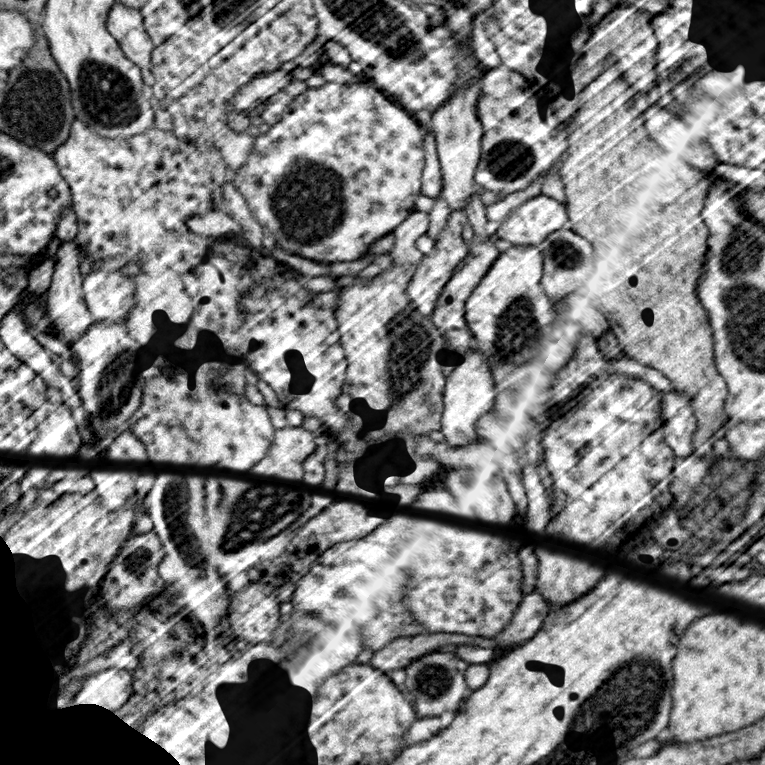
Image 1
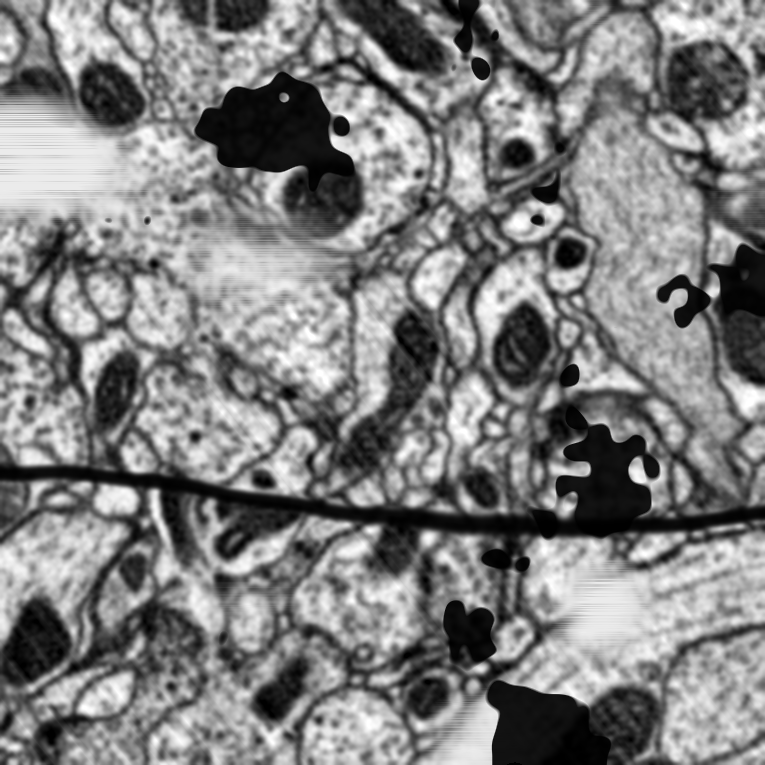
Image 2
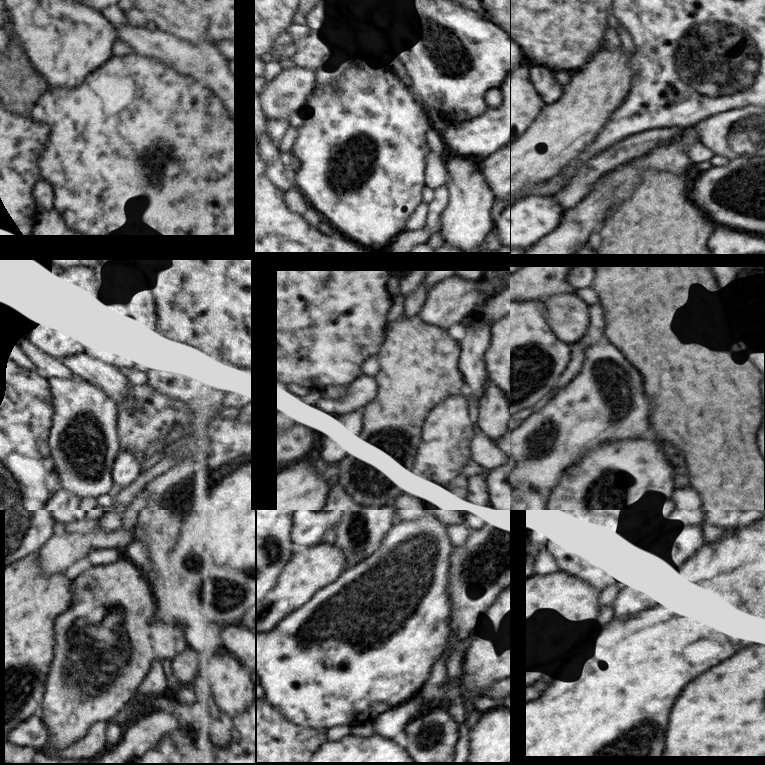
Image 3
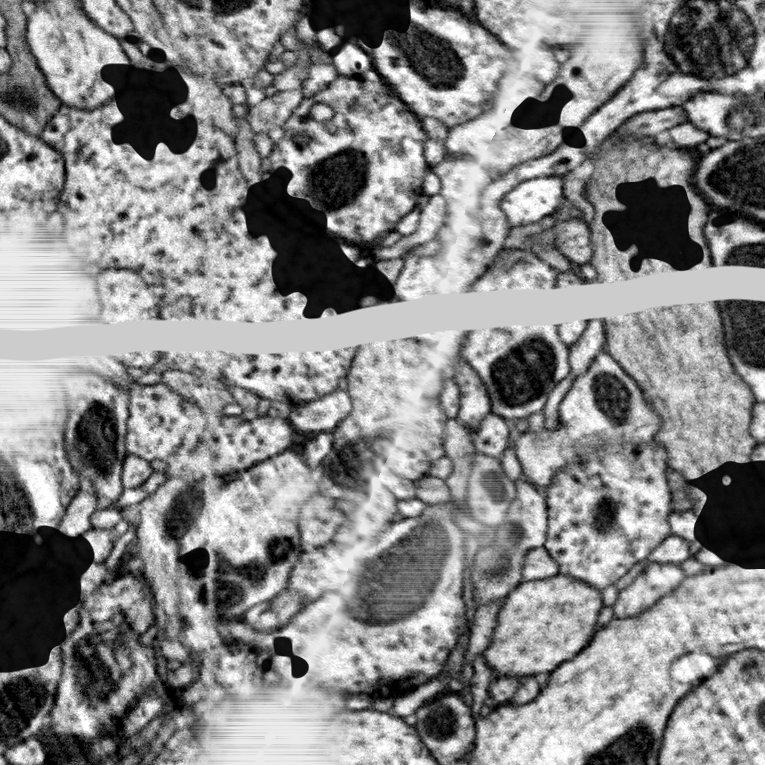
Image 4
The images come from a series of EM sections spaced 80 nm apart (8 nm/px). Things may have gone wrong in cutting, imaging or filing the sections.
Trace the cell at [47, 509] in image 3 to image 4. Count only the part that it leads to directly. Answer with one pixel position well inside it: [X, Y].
[76, 520]

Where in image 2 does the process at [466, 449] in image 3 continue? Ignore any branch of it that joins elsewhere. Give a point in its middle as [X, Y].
[415, 447]

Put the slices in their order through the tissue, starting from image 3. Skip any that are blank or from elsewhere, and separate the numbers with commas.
3, 4, 2, 1

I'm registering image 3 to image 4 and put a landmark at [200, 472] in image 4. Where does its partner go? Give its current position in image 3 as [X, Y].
[191, 467]

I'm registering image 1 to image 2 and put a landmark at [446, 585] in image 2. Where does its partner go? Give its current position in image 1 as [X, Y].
[454, 578]

